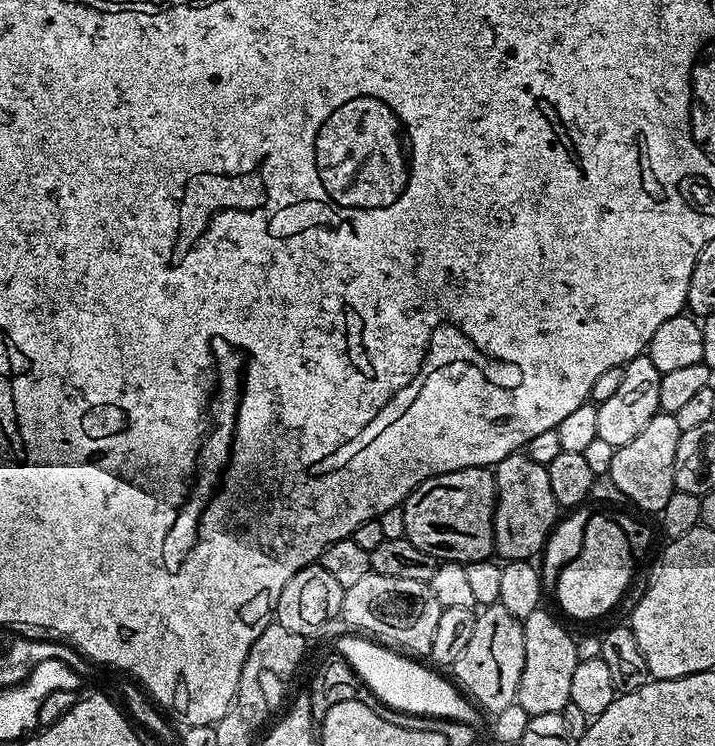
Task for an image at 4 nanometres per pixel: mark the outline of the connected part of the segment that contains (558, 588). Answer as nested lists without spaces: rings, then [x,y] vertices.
[[[592,514],[586,522],[581,553],[560,572],[554,587],[556,600],[568,616],[576,620],[592,620],[604,616],[624,596],[632,580],[634,559],[630,545],[611,515]]]

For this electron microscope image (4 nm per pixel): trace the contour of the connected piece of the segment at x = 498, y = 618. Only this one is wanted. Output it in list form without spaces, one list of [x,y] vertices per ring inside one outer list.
[[[497,602],[487,605],[477,615],[474,622],[474,634],[470,638],[470,642],[463,648],[462,654],[458,654],[458,658],[450,668],[451,671],[456,671],[455,683],[481,709],[484,707],[488,714],[495,714],[506,710],[506,706],[516,703],[516,691],[518,690],[518,682],[522,678],[523,665],[523,623],[512,616],[510,610],[506,610]]]

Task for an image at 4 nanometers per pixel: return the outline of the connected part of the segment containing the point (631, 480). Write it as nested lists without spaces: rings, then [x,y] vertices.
[[[659,411],[646,422],[638,438],[630,438],[626,446],[616,449],[608,475],[622,490],[629,505],[637,504],[644,512],[659,514],[666,502],[670,502],[670,494],[674,491],[674,450],[678,450],[680,433],[675,415]]]

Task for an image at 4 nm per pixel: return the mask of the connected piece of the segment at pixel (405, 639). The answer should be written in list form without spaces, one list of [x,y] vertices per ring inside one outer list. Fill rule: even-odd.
[[[371,571],[355,586],[344,589],[340,610],[342,620],[352,627],[349,629],[371,638],[383,648],[390,648],[409,658],[431,657],[434,629],[438,626],[442,609],[427,583],[414,582],[414,578],[386,578]]]

